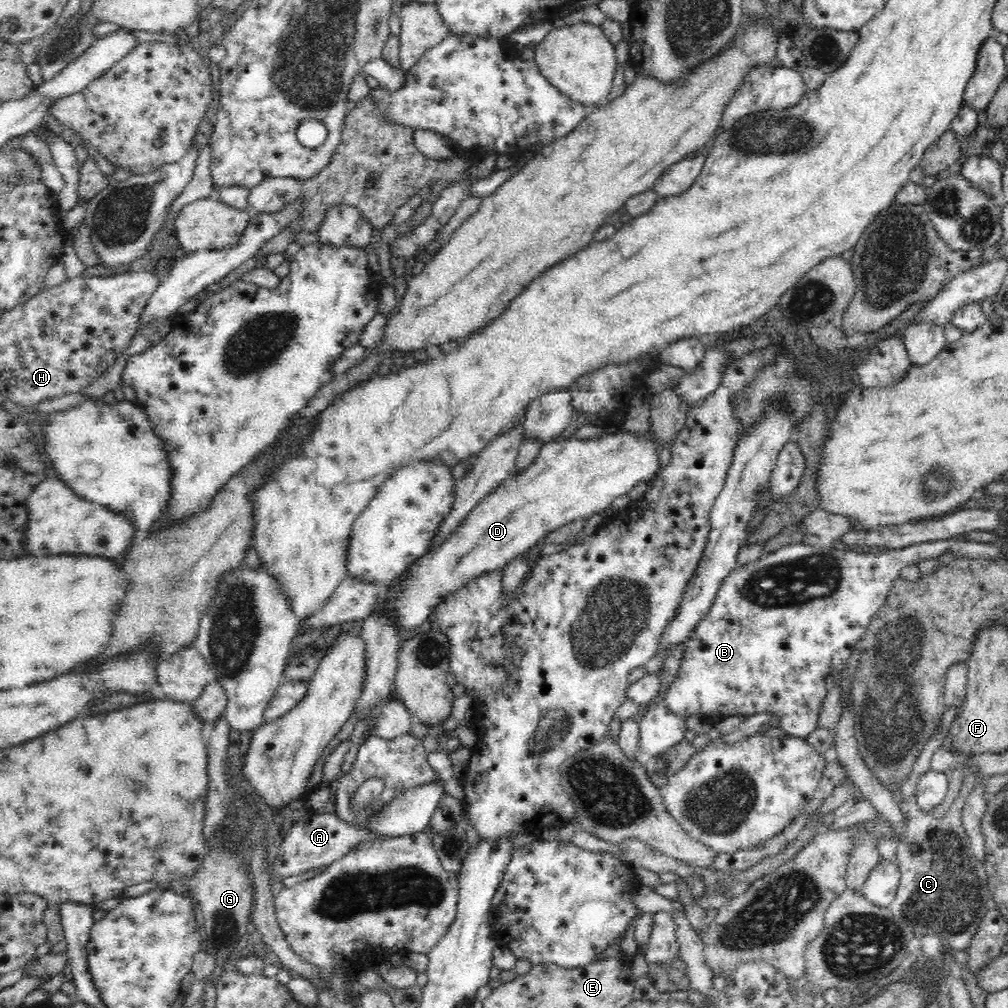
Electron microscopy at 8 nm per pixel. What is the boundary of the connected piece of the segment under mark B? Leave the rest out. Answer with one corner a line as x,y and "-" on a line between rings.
950,537
913,544
901,549
890,549
883,554
857,553
822,545
791,544
762,555
760,560
738,566
726,576
716,598
684,648
676,678
665,694
665,703
674,714
690,715
712,724
727,716
749,717
754,713
770,711
778,718
786,734
806,738
820,728
818,714
826,698
826,676
843,672
850,662
852,648
857,647
871,618
886,602
894,581
902,568
921,560
932,560
941,554
953,552
957,558
998,560
1004,555
1000,543
982,543
962,537

